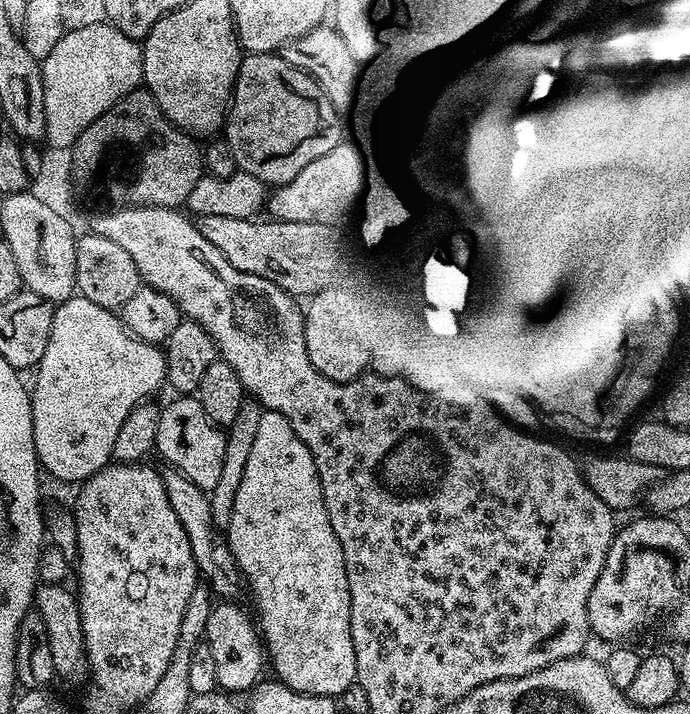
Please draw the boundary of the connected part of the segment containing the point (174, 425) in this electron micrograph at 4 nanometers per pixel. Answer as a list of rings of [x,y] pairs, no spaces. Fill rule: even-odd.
[[[184,394],[160,408],[158,438],[155,451],[175,471],[180,472],[198,487],[210,490],[218,486],[222,474],[222,458],[226,454],[225,433],[202,410],[199,399]]]

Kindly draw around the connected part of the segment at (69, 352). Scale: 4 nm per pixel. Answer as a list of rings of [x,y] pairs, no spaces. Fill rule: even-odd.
[[[74,294],[68,300],[59,301],[55,305],[46,354],[42,354],[39,364],[34,369],[34,375],[36,375],[36,385],[31,385],[30,395],[32,398],[32,421],[34,422],[34,446],[36,447],[36,456],[40,459],[41,469],[51,472],[60,479],[83,482],[90,479],[95,472],[101,472],[103,468],[108,467],[112,460],[114,438],[118,438],[118,430],[122,430],[122,422],[126,422],[126,418],[139,404],[152,398],[152,395],[160,387],[165,387],[168,371],[163,351],[157,345],[148,344],[145,340],[139,340],[138,337],[133,336],[125,328],[123,319],[113,309],[94,306],[94,302],[90,302],[85,296]]]

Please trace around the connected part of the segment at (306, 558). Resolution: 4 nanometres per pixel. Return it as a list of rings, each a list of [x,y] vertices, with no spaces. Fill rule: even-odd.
[[[267,410],[262,414],[254,447],[250,449],[250,458],[246,461],[246,474],[242,474],[242,482],[238,485],[238,494],[234,494],[234,514],[230,514],[226,539],[240,567],[240,575],[246,581],[247,591],[252,591],[252,596],[256,599],[256,608],[260,611],[258,626],[262,631],[262,643],[271,668],[273,666],[276,670],[275,679],[295,692],[311,696],[339,698],[351,684],[356,683],[354,638],[350,634],[350,582],[346,578],[346,562],[342,558],[342,546],[338,542],[338,534],[334,534],[334,526],[330,526],[330,514],[326,514],[326,502],[322,498],[322,486],[316,473],[314,458],[308,447],[302,442],[302,438],[298,438],[298,434],[294,434],[294,426],[290,426],[290,422],[286,418],[282,418],[282,414]]]

